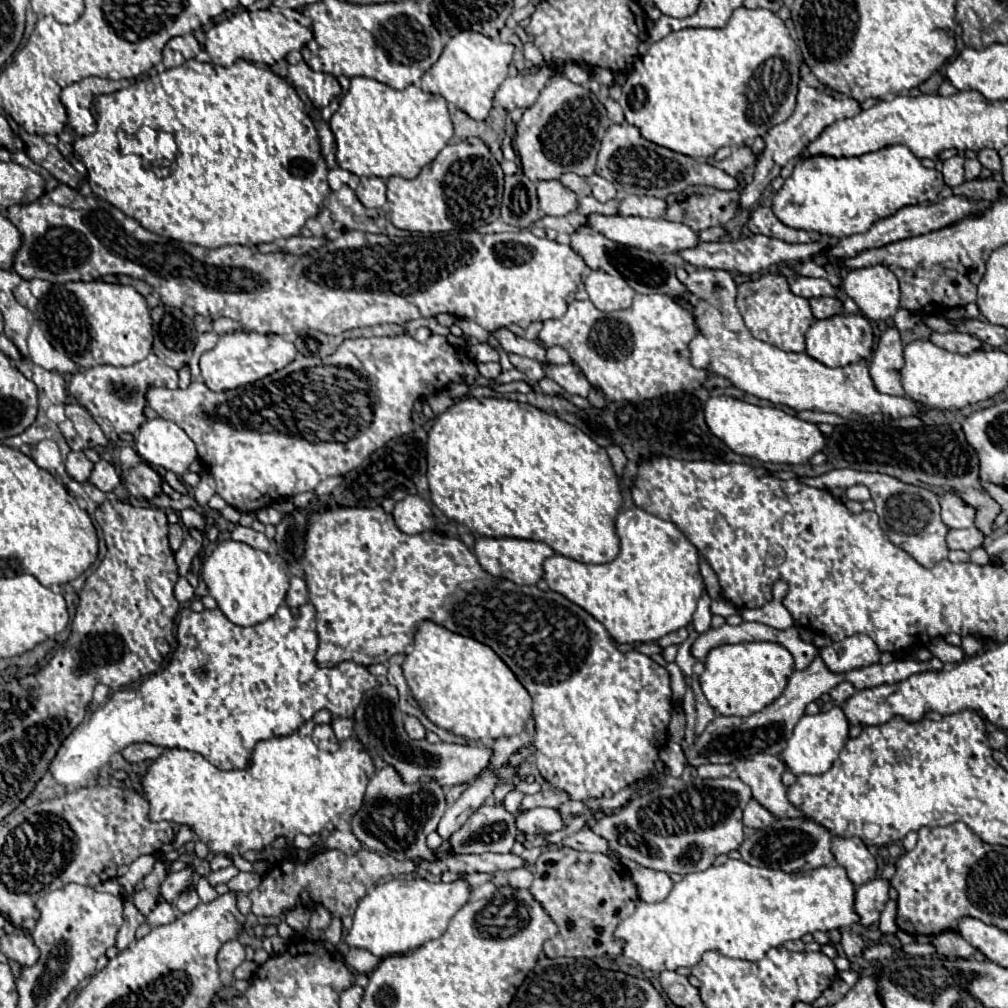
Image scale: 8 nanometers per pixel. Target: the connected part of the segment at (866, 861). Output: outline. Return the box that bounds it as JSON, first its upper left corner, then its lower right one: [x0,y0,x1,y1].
[834,836,876,886]

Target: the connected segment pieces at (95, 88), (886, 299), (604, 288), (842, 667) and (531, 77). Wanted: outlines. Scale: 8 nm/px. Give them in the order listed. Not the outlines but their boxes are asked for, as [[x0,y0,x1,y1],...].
[[60,78,120,136],[844,264,900,320],[584,270,636,312],[820,634,880,672],[494,66,552,110]]

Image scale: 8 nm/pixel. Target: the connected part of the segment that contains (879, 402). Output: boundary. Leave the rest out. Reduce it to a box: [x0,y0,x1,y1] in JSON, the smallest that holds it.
[680,268,926,422]

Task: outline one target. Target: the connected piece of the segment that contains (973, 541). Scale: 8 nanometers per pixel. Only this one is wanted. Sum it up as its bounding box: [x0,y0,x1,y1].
[946,528,984,550]

